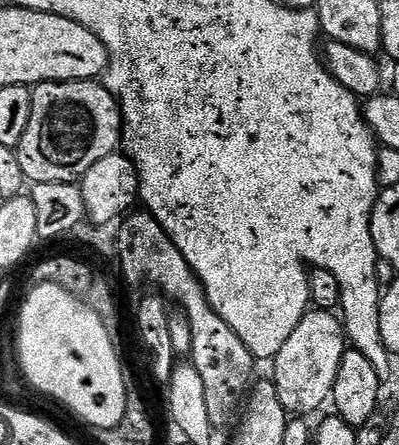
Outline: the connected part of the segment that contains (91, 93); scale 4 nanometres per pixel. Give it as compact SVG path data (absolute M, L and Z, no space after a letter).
M101 81L39 82L32 90L32 116L16 148L27 183L77 183L104 156L122 145L122 109Z

